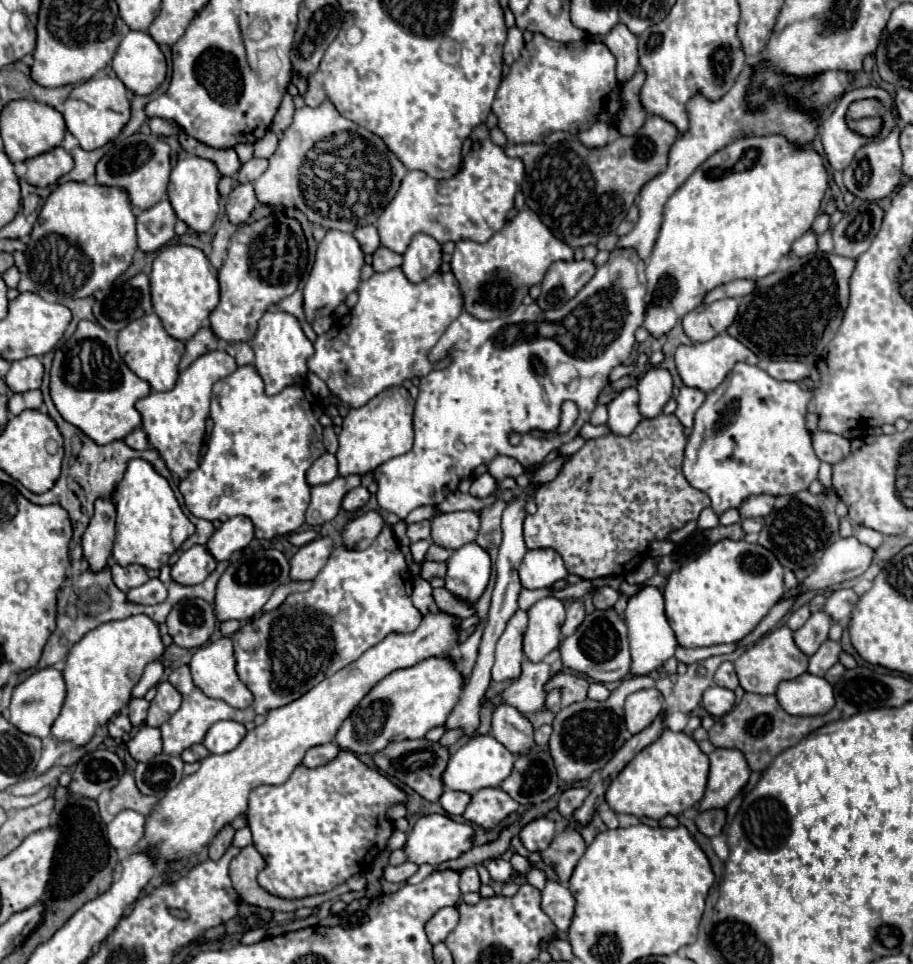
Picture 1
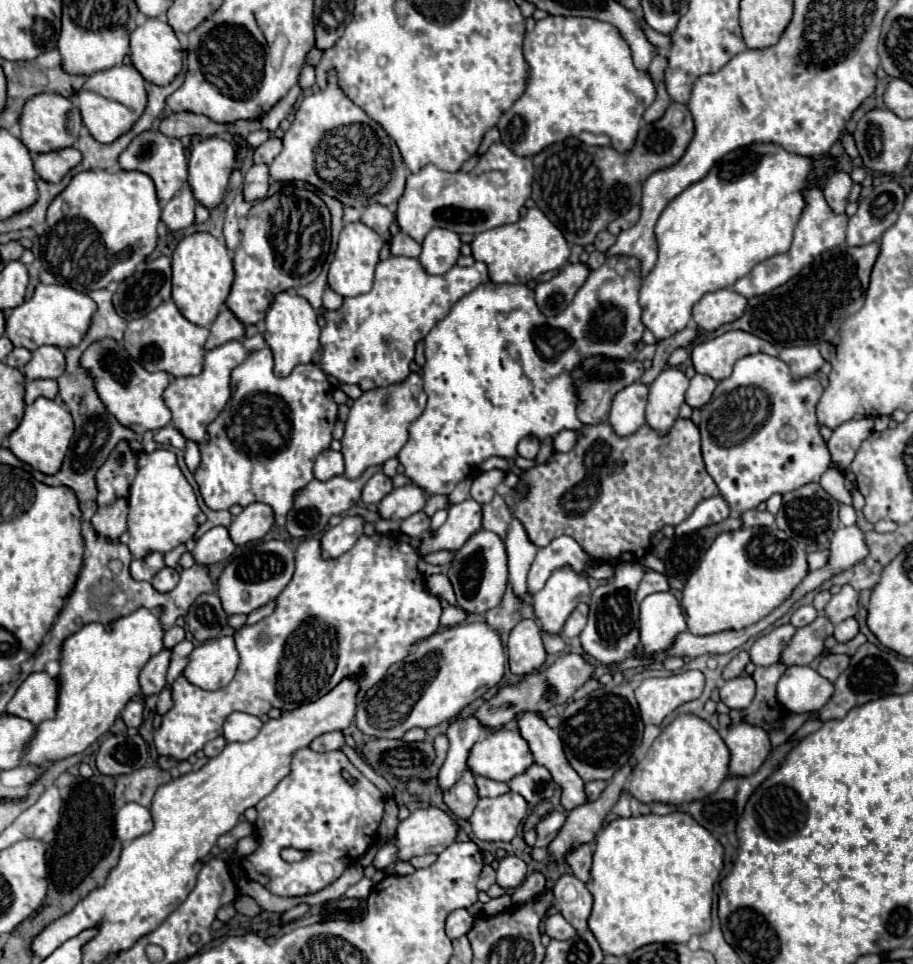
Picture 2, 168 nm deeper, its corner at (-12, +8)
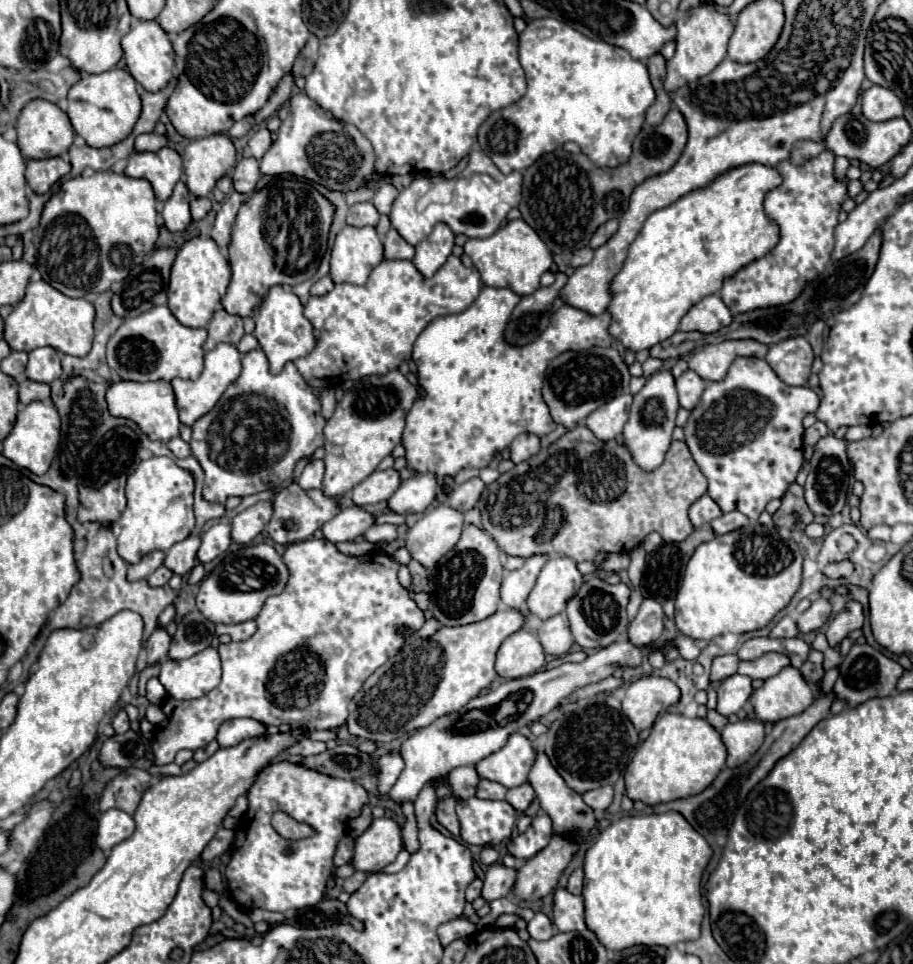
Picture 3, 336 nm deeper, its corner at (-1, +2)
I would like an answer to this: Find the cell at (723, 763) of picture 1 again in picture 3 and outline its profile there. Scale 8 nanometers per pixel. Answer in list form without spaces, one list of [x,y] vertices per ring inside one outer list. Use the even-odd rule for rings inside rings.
[[[759,720],[729,722],[721,736],[729,752],[727,766],[741,766],[741,762],[747,762],[759,750],[765,738],[765,724]]]

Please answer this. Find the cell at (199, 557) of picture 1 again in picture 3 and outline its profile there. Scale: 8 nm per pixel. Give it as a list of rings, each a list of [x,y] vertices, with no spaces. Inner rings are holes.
[[[229,522],[213,524],[203,534],[203,542],[201,542],[201,548],[197,552],[197,558],[201,562],[211,562],[219,554],[223,554],[229,548],[229,544],[231,544],[231,524]]]

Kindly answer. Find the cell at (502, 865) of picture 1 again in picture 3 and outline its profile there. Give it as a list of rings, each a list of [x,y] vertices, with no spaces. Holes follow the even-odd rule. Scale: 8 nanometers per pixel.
[[[495,862],[487,868],[485,878],[483,878],[483,892],[481,896],[491,902],[497,898],[503,898],[511,892],[513,882],[515,882],[515,868],[507,868],[501,862]]]

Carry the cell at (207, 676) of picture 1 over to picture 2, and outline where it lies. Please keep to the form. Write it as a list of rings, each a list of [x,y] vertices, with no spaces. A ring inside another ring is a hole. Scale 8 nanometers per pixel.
[[[222,636],[194,648],[190,664],[184,668],[184,676],[204,690],[220,690],[232,682],[238,664],[240,654],[234,638]]]

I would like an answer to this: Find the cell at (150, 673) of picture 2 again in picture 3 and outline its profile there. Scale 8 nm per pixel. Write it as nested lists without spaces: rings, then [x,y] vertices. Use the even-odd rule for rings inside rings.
[[[157,626],[155,632],[149,636],[149,640],[145,642],[145,660],[147,660],[147,664],[163,660],[169,652],[169,644],[171,644],[171,636],[167,634],[165,628]]]

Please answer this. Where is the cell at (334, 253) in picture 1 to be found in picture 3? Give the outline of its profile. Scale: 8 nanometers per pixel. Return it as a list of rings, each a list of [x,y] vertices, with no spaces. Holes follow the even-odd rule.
[[[345,226],[335,238],[331,254],[333,282],[365,284],[371,270],[383,260],[383,244],[373,226]]]

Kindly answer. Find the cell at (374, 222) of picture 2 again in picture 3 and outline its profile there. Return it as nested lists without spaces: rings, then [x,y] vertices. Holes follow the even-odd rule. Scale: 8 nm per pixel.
[[[359,202],[349,208],[347,214],[347,224],[351,226],[377,226],[379,222],[379,212],[371,202]]]

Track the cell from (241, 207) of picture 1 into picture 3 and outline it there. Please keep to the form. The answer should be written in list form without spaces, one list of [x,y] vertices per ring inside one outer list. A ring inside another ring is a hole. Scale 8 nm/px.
[[[243,158],[235,166],[233,184],[235,184],[237,192],[251,194],[255,190],[255,186],[257,186],[259,178],[261,178],[261,172],[259,172],[259,162],[255,158]]]

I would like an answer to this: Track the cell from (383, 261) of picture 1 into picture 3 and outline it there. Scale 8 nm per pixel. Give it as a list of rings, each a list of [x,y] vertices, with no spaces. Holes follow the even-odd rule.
[[[391,228],[387,236],[383,238],[385,246],[385,258],[397,258],[397,260],[411,260],[415,256],[415,248],[401,238],[401,234]]]

